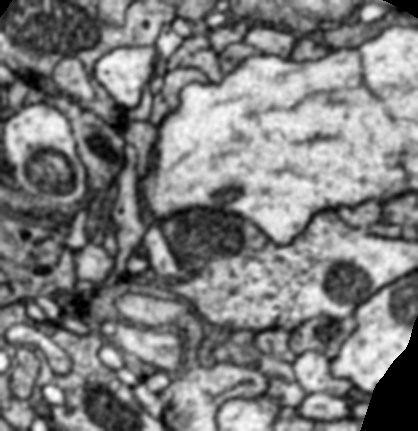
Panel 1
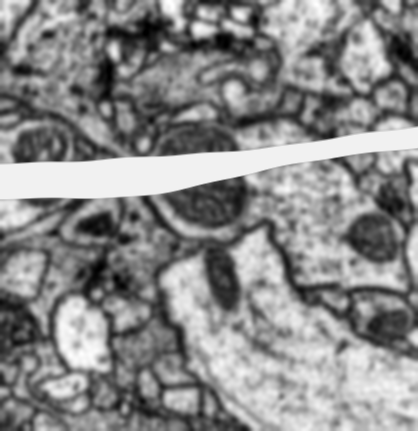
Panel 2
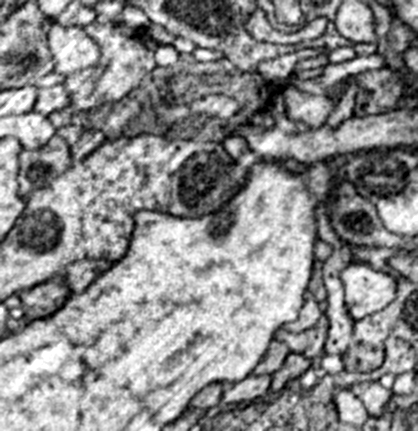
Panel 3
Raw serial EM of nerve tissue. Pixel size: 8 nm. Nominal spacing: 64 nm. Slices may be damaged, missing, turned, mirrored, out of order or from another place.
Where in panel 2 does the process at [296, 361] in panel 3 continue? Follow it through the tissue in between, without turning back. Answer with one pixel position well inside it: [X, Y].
[147, 388]

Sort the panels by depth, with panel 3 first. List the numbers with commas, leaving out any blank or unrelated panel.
3, 1, 2

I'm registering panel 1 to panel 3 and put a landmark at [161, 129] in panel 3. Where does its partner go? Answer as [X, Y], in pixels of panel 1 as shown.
[195, 317]

